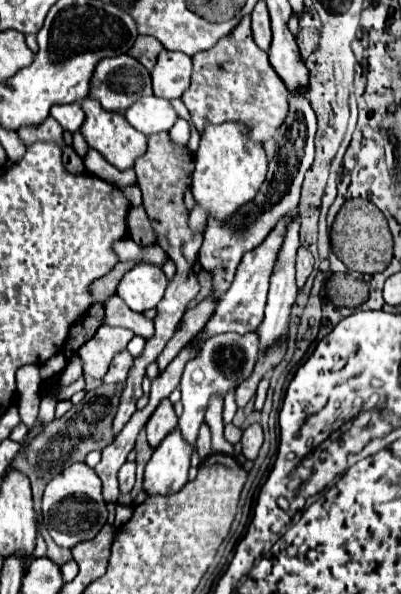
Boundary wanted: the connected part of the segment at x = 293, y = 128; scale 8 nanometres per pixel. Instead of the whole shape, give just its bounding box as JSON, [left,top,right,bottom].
[199,87,317,299]

